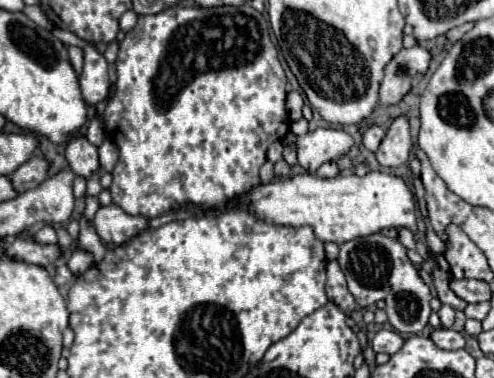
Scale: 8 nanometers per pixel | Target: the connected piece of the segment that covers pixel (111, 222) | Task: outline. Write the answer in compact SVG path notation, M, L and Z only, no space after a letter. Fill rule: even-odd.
M109 204L109 206L99 206L95 218L93 218L93 226L97 230L97 234L101 236L103 242L115 242L115 244L123 244L129 238L137 236L143 228L147 228L149 218L145 216L131 216L127 212L123 212L117 204Z

